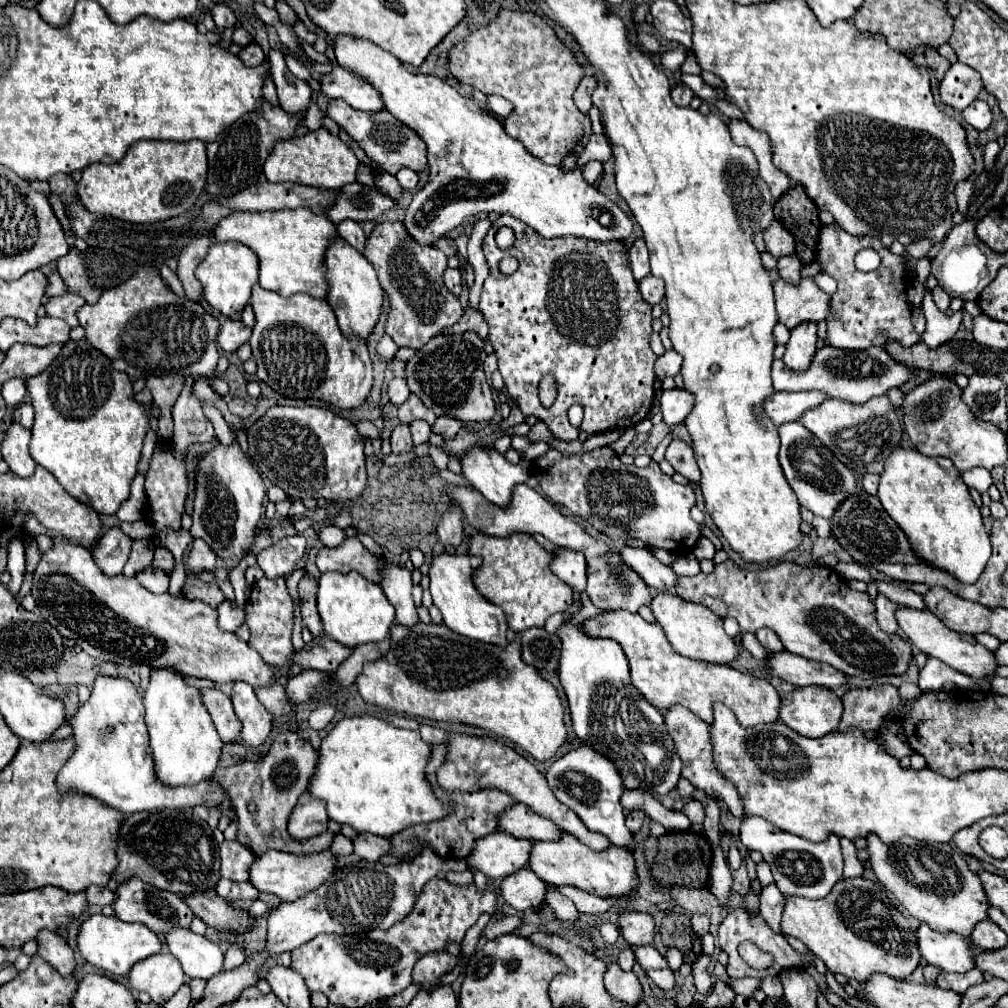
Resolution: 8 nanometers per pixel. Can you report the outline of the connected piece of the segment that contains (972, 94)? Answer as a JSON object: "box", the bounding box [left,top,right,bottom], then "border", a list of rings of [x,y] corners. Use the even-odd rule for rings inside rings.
{"box":[939,62,981,110],"border":[[[955,62],[955,66],[945,72],[939,86],[941,102],[955,110],[965,110],[979,96],[979,90],[981,76],[963,62]]]}

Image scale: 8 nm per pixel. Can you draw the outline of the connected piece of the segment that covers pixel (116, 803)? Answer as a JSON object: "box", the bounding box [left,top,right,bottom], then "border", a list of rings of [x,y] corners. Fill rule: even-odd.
{"box":[57,676,227,814],"border":[[[99,676],[95,680],[95,688],[91,692],[89,702],[81,704],[77,714],[73,716],[73,738],[77,742],[77,750],[69,758],[69,762],[61,768],[57,776],[57,788],[61,794],[65,792],[85,792],[93,794],[93,798],[99,798],[111,808],[121,810],[123,814],[133,814],[141,810],[159,810],[159,808],[195,808],[195,806],[205,806],[205,808],[215,808],[227,800],[227,788],[215,780],[215,776],[199,782],[197,786],[173,786],[169,788],[167,784],[161,784],[157,774],[155,774],[155,764],[153,764],[153,752],[149,746],[149,734],[143,722],[143,700],[141,694],[135,690],[135,686],[125,680],[125,678],[113,678],[113,676]]]}

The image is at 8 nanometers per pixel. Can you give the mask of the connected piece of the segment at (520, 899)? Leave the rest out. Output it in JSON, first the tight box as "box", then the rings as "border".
{"box":[499,868,547,910],"border":[[[523,868],[501,882],[499,896],[515,910],[527,910],[541,906],[547,888],[547,882],[543,882],[531,868]]]}

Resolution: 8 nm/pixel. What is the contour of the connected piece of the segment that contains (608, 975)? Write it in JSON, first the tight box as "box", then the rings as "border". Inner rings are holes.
{"box":[605,960,643,1004],"border":[[[613,960],[607,966],[605,972],[605,988],[611,992],[611,996],[627,1002],[627,1004],[639,1004],[643,1000],[643,988],[641,982],[633,972],[621,970],[617,960]]]}

